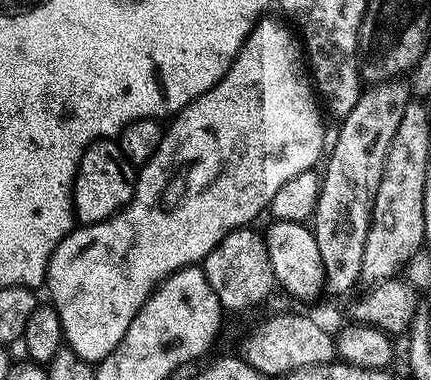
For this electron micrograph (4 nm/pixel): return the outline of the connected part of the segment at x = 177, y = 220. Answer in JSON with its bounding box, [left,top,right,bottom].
[46,18,326,364]

